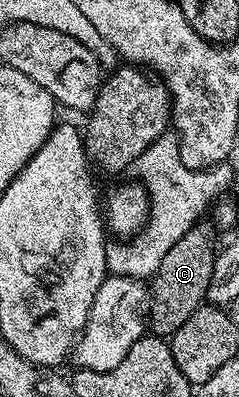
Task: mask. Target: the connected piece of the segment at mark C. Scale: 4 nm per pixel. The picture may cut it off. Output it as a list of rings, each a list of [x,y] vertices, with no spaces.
[[[196,225],[176,244],[168,246],[161,254],[159,271],[149,283],[149,331],[152,335],[169,337],[198,307],[204,306],[207,299],[209,277],[213,273],[213,261],[217,247],[211,244],[211,231],[202,225]]]

